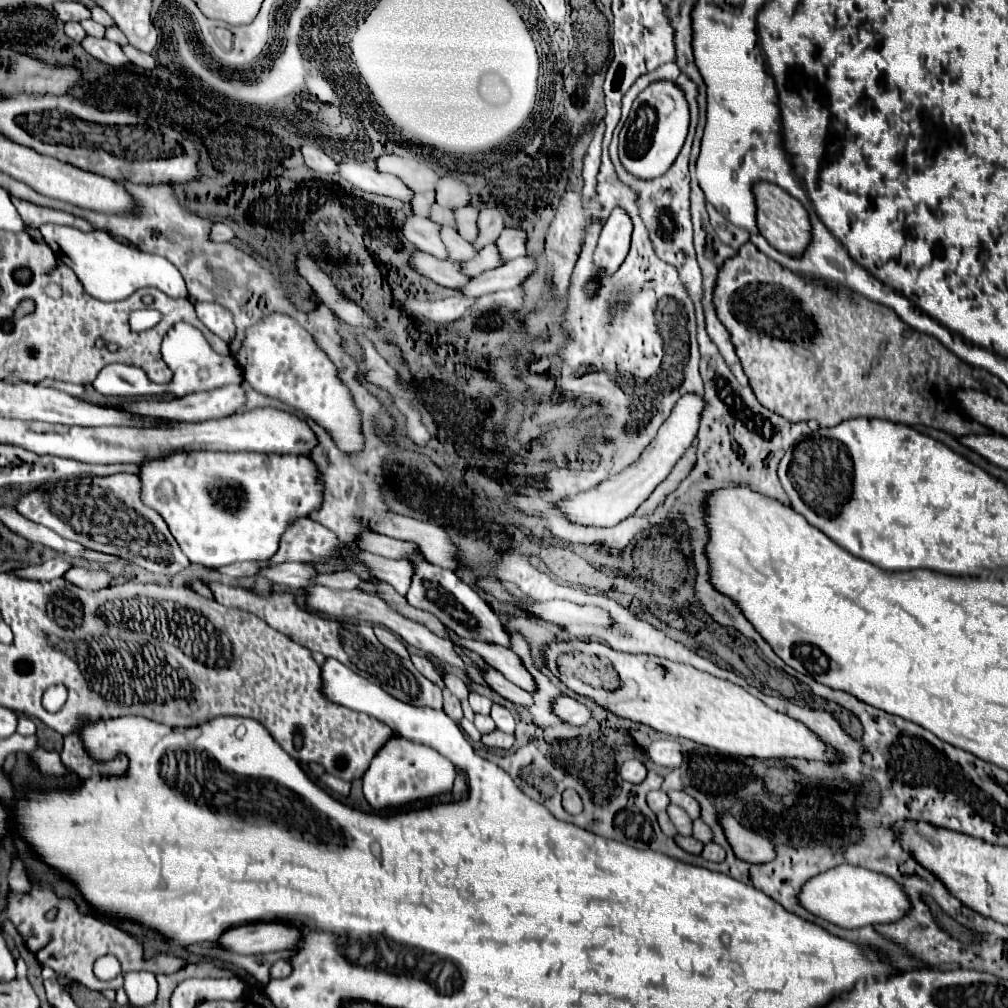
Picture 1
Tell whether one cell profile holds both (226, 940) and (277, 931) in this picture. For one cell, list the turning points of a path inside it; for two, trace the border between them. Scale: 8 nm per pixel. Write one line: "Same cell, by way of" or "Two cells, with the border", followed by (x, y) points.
Same cell, by way of (251, 937)

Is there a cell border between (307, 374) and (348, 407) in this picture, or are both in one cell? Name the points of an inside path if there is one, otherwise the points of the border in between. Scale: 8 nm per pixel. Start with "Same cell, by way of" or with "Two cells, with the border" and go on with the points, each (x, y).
Same cell, by way of (310, 376), (324, 379)

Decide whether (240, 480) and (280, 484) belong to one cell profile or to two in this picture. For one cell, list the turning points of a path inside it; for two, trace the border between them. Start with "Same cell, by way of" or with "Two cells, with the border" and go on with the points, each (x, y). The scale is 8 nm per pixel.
Same cell, by way of (268, 482)

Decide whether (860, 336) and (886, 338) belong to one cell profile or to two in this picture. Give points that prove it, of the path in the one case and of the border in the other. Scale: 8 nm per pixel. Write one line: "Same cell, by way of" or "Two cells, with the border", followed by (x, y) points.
Same cell, by way of (873, 335)

